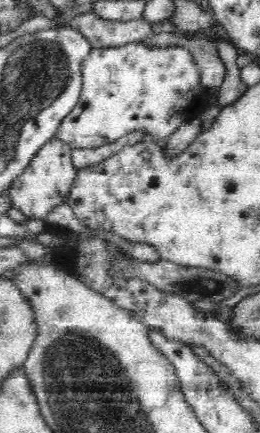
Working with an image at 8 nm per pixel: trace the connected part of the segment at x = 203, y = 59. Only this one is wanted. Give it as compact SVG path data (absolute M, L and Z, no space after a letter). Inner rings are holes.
M160 33L152 39L144 41L144 44L160 47L182 47L191 55L198 68L200 86L209 94L220 93L223 83L226 81L227 69L220 58L220 47L206 39L206 37L189 38L173 33Z

